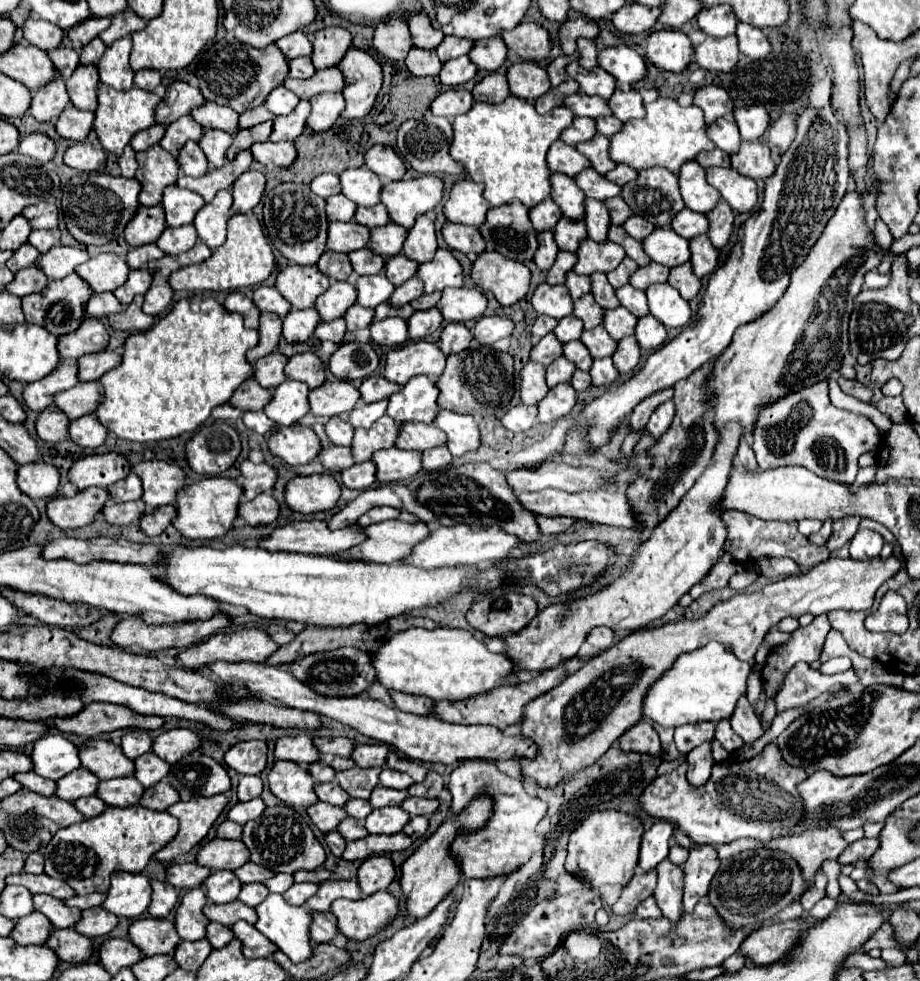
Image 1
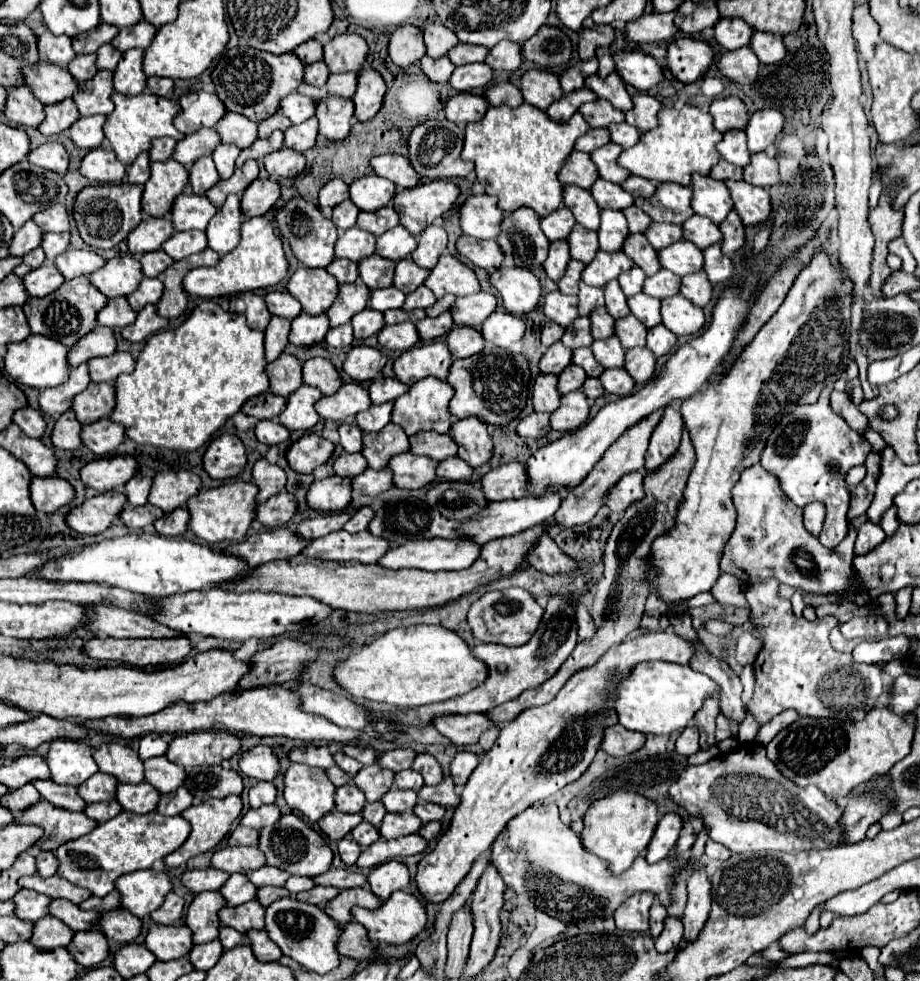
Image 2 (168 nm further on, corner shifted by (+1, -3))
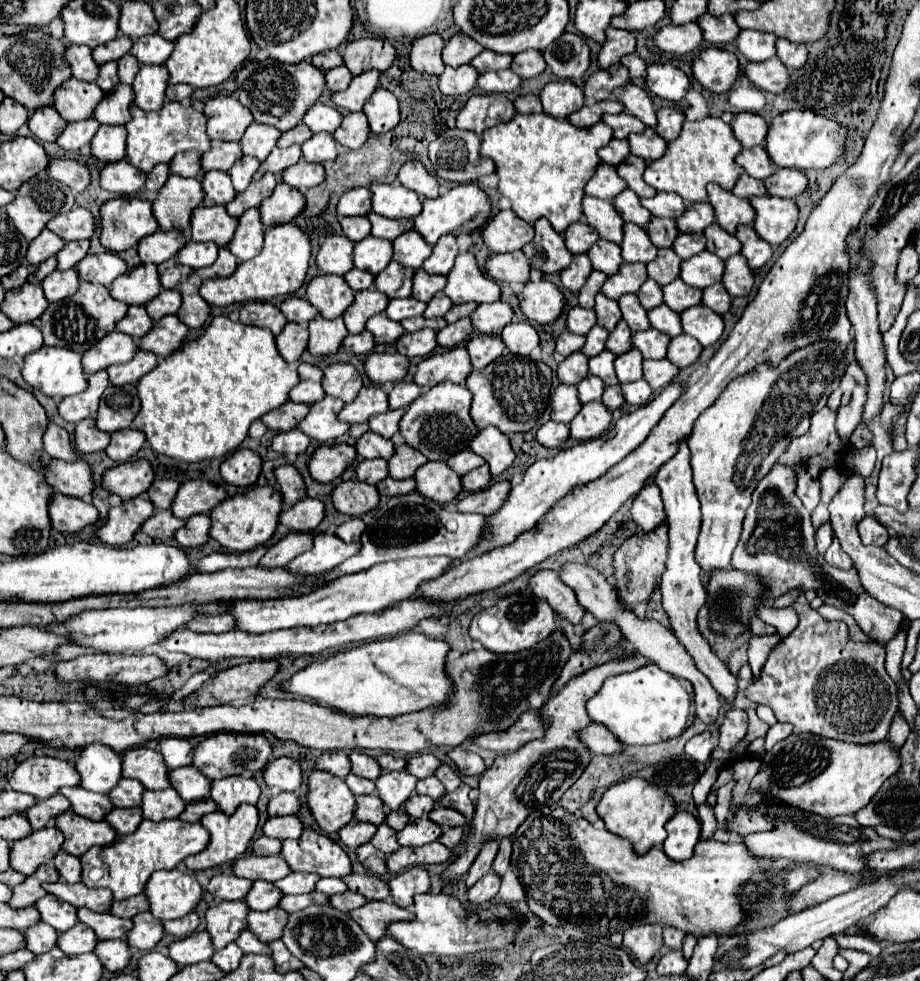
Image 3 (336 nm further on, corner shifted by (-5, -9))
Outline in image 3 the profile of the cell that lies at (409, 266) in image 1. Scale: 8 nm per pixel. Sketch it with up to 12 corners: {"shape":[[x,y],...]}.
{"shape":[[423,268],[413,276],[413,298],[429,302],[447,284]]}

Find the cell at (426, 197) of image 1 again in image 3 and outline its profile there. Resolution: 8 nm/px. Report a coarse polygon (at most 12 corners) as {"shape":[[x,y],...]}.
{"shape":[[477,184],[425,198],[413,226],[433,246],[455,234],[489,200]]}

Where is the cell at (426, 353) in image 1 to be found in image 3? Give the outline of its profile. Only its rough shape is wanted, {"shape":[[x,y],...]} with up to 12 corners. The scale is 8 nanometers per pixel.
{"shape":[[465,346],[419,360],[413,380],[429,390],[463,384],[471,370]]}

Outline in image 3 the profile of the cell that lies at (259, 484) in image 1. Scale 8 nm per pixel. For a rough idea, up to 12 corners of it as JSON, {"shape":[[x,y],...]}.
{"shape":[[279,466],[273,474],[283,508],[305,496],[305,484],[295,466]]}

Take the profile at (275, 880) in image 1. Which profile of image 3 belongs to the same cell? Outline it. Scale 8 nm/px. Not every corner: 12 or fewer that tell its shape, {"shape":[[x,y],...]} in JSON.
{"shape":[[321,878],[315,892],[327,896],[347,890],[341,878]]}

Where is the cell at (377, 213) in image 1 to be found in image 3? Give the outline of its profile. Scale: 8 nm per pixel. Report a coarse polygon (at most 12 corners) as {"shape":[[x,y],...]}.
{"shape":[[367,214],[371,234],[395,240],[413,230],[407,218],[383,218]]}

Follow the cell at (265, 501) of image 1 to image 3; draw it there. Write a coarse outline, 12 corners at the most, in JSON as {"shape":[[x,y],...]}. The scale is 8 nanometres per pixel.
{"shape":[[315,498],[283,510],[279,522],[289,530],[311,532],[323,520]]}

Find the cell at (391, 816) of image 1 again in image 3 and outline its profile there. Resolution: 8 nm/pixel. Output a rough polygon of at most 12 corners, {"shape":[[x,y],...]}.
{"shape":[[429,818],[409,820],[397,832],[399,846],[435,842],[441,828]]}

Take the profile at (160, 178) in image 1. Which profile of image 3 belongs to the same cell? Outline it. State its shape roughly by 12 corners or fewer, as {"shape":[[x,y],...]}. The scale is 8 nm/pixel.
{"shape":[[171,174],[153,200],[161,230],[185,230],[203,202],[197,178]]}

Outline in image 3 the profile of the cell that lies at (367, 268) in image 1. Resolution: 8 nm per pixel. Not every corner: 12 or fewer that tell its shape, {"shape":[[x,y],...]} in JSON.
{"shape":[[391,260],[375,276],[389,298],[409,298],[413,270]]}

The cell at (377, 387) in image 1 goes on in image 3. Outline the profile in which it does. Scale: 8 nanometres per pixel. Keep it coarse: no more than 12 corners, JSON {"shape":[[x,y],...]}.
{"shape":[[397,382],[389,408],[407,408],[423,392],[415,382]]}

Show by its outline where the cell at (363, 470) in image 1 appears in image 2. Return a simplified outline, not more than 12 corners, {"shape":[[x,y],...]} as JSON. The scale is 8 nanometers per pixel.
{"shape":[[367,468],[353,490],[377,496],[393,486],[393,472]]}

